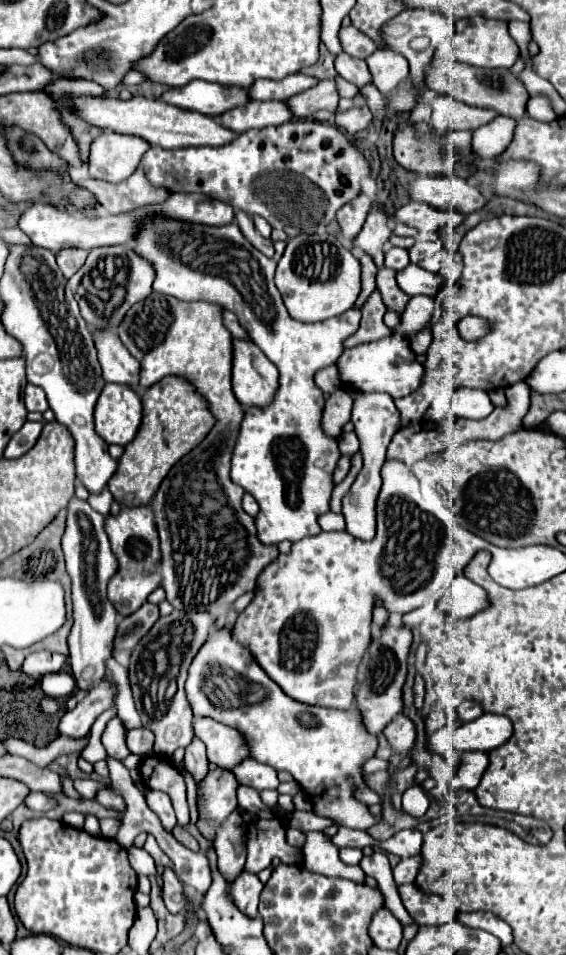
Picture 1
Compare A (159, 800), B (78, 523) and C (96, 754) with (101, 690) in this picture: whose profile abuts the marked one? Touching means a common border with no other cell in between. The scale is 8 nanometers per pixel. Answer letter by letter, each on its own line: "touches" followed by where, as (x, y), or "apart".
A: apart
B: touches (91, 688)
C: touches (100, 715)

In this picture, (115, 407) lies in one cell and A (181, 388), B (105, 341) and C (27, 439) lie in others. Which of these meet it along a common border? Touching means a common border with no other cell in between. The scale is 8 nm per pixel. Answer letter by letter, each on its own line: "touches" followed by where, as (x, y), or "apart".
A: touches (141, 420)
B: touches (123, 384)
C: apart

